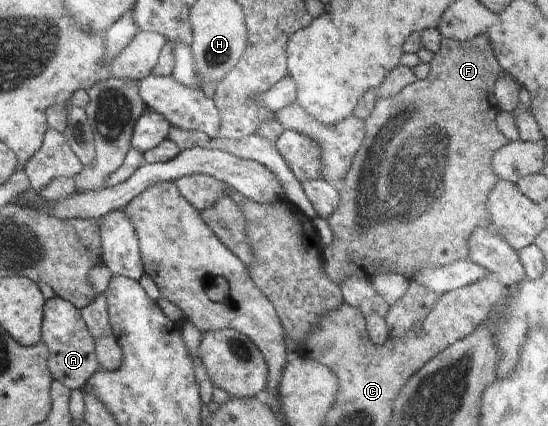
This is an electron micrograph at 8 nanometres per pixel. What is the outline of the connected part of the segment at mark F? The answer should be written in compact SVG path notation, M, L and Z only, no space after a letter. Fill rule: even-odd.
M486 35L474 37L469 41L443 38L440 50L434 53L434 57L430 62L430 68L428 77L423 80L416 79L412 84L405 86L396 96L376 97L374 99L375 105L370 116L363 120L365 122L365 135L358 152L353 156L350 170L345 176L345 188L339 194L339 206L327 218L333 235L338 240L352 242L352 244L360 246L360 248L354 248L354 252L362 252L366 257L384 259L388 263L392 262L397 267L397 272L406 278L410 278L410 275L425 265L449 265L456 261L466 260L469 253L467 246L470 233L478 227L495 229L485 207L490 189L493 189L500 179L491 164L496 151L510 142L508 138L501 134L495 123L495 118L501 108L495 101L493 86L496 79L504 71L494 56L492 45Z

